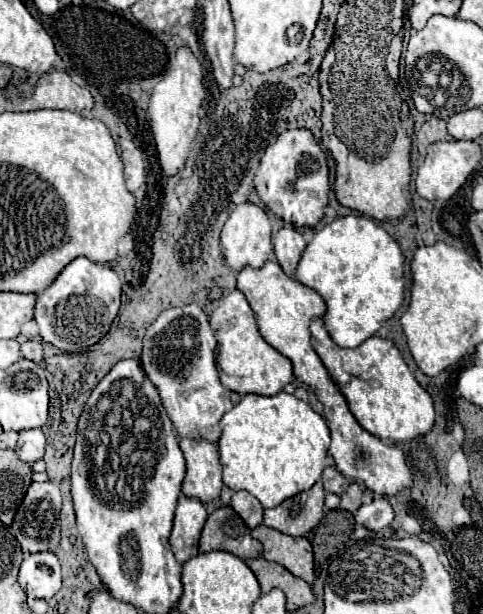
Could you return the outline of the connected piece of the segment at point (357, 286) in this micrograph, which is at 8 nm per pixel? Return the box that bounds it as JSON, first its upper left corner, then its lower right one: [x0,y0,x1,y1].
[295,215,405,347]

